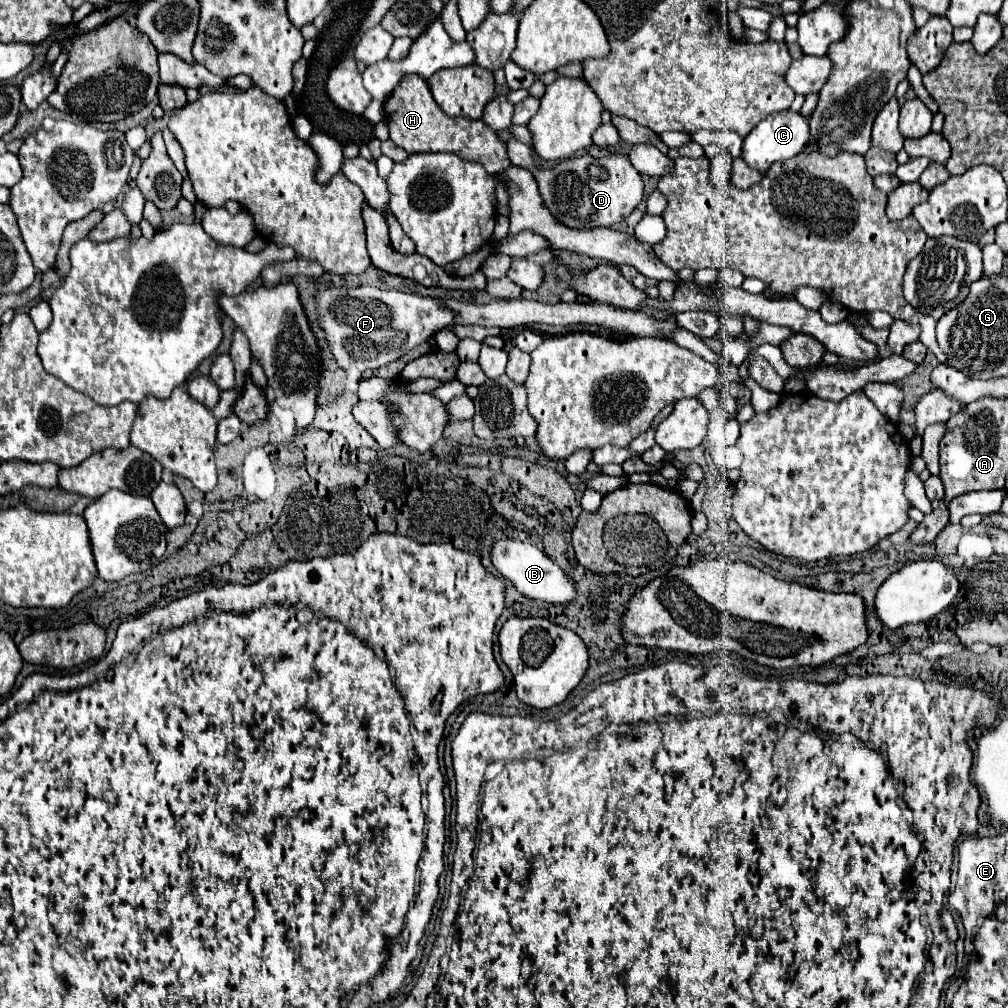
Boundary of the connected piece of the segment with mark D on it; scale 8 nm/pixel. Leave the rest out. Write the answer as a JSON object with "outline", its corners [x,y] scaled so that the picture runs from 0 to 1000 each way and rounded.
{"outline":[[[508,137],[504,139],[504,157],[510,165],[522,167],[530,173],[534,190],[540,198],[540,204],[552,214],[552,218],[563,226],[605,226],[617,220],[625,210],[635,202],[639,194],[639,183],[633,169],[625,163],[621,153],[607,151],[605,155],[589,157],[585,153],[569,155],[552,163],[550,167],[532,167],[528,147],[520,141]]]}

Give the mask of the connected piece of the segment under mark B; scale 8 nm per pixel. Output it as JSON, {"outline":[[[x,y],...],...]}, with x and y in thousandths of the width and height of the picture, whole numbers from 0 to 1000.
{"outline":[[[500,532],[488,540],[486,554],[488,554],[490,563],[500,573],[504,573],[516,589],[520,589],[524,593],[538,595],[544,599],[560,599],[560,601],[571,593],[569,577],[565,573],[562,573],[562,569],[556,565],[556,562],[550,556],[546,556],[538,546],[534,546],[526,538],[518,538],[514,534]]]}

